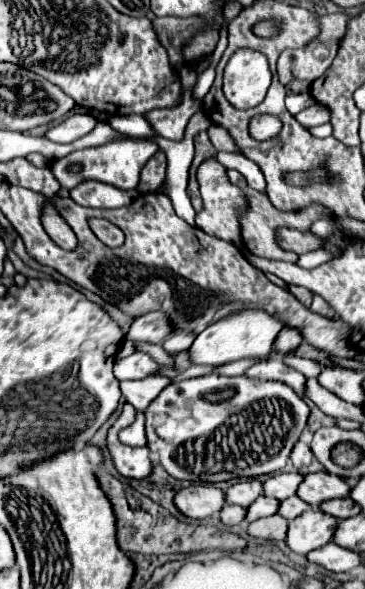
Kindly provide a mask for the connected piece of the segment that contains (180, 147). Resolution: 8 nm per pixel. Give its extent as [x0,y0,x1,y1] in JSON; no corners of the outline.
[147,112,213,224]

